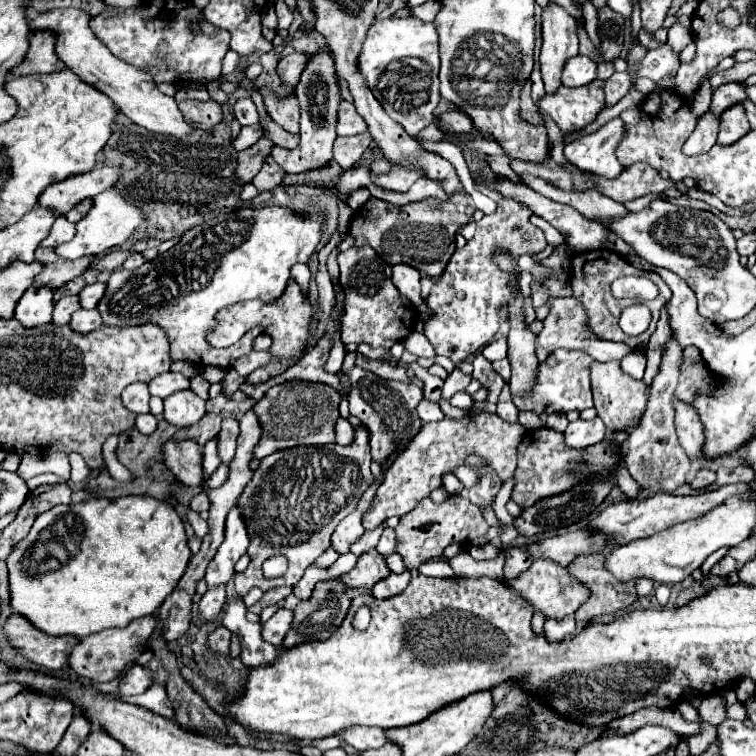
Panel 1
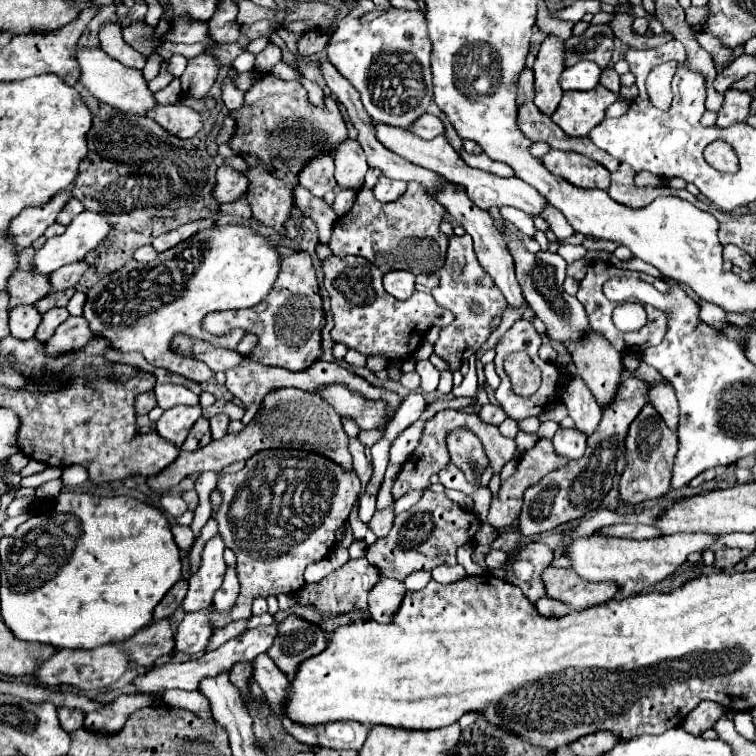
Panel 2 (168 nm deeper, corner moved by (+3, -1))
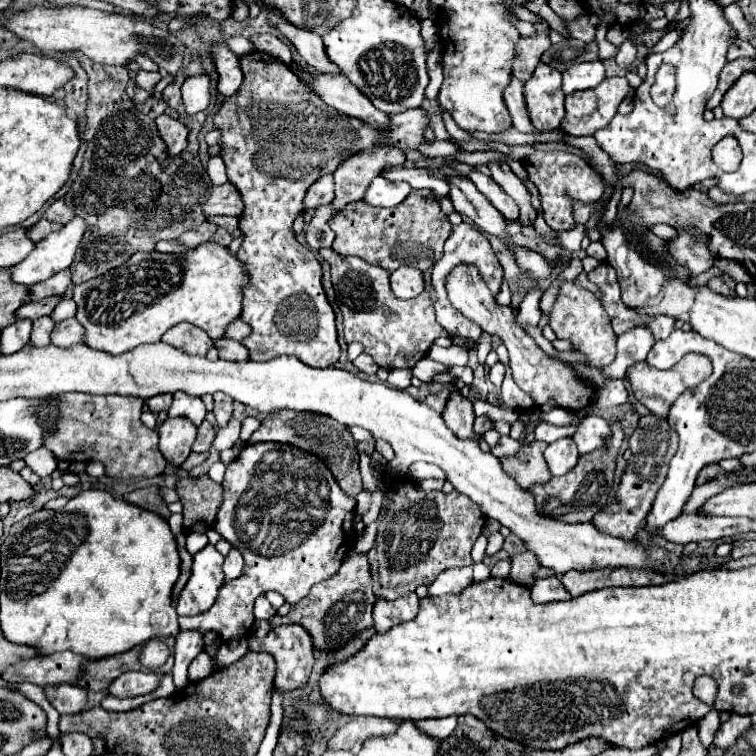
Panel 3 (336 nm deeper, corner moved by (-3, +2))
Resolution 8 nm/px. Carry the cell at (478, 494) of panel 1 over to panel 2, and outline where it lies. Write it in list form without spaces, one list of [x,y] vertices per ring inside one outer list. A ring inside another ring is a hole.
[[[456,429],[450,431],[446,443],[448,443],[452,463],[464,471],[466,479],[472,485],[478,485],[480,481],[476,473],[482,473],[488,467],[488,457],[482,449],[480,439],[468,429]]]

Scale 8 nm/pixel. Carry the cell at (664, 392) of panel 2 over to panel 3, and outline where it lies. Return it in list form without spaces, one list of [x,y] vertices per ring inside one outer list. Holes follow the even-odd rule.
[[[686,354],[674,368],[670,370],[656,370],[646,362],[638,362],[628,370],[628,380],[634,390],[634,396],[656,416],[666,418],[670,412],[670,404],[690,386],[697,386],[706,380],[712,373],[712,364],[702,354]]]

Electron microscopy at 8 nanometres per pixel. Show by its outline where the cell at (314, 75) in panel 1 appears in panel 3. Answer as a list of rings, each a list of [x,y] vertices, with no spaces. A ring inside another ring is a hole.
[[[328,174],[328,176],[322,176],[320,180],[316,180],[308,188],[306,198],[304,198],[304,208],[312,210],[322,204],[330,204],[332,200],[334,200],[334,178],[332,178],[332,174]]]

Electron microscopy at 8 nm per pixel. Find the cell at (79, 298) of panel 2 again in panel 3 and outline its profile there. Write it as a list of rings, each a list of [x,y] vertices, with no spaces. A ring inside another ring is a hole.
[[[64,298],[64,300],[54,308],[54,312],[52,312],[50,316],[52,316],[52,320],[60,322],[60,320],[66,320],[66,318],[72,318],[74,314],[76,314],[76,302],[70,300],[70,298]]]

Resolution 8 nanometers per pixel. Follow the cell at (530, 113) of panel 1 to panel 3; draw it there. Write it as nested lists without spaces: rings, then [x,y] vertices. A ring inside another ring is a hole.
[[[542,22],[536,26],[536,36],[534,38],[522,38],[518,42],[518,56],[514,62],[514,76],[518,76],[522,82],[526,82],[536,64],[540,62],[540,56],[550,48],[550,38],[548,38],[548,24]]]

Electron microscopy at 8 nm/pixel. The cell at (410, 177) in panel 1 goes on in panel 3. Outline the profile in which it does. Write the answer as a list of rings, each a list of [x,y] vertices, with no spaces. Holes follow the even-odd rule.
[[[376,176],[370,182],[370,188],[364,194],[364,200],[374,206],[396,206],[410,194],[410,184],[406,182],[388,182],[382,176]]]

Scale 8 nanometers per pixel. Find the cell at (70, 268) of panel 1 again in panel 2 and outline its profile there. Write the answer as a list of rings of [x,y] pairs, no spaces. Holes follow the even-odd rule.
[[[32,247],[22,249],[18,253],[18,271],[16,275],[8,277],[8,285],[6,285],[6,293],[10,297],[8,309],[18,307],[18,305],[32,305],[50,293],[48,277],[32,275],[30,271],[32,257],[34,257]]]

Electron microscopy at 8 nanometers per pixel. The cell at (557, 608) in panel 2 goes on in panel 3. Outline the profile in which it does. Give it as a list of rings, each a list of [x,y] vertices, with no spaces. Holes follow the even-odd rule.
[[[550,576],[544,580],[540,578],[540,580],[536,580],[536,584],[530,590],[532,590],[532,600],[540,602],[540,604],[570,600],[570,594],[566,592],[566,588],[562,588],[562,582],[558,576]]]

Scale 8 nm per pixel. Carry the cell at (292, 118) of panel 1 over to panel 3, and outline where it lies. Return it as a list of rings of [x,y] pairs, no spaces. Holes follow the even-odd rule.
[[[252,52],[240,58],[240,66],[244,72],[244,82],[236,96],[224,100],[214,116],[214,126],[222,130],[220,156],[226,164],[228,180],[242,192],[242,200],[246,204],[240,216],[242,246],[238,250],[238,258],[250,268],[252,274],[252,282],[250,288],[246,288],[246,300],[242,310],[242,320],[252,328],[252,334],[242,344],[250,350],[250,358],[254,362],[268,362],[282,354],[290,354],[306,366],[328,368],[334,366],[340,356],[334,310],[322,288],[322,266],[316,260],[312,248],[298,242],[292,230],[292,222],[304,208],[304,194],[310,184],[320,176],[334,172],[334,168],[338,168],[338,164],[342,164],[354,152],[386,142],[398,148],[416,148],[426,154],[426,150],[434,146],[422,144],[422,140],[426,140],[424,132],[430,128],[430,120],[424,108],[394,114],[390,116],[394,120],[390,136],[378,136],[378,132],[374,132],[370,124],[362,124],[362,120],[354,120],[350,116],[334,112],[334,108],[330,108],[322,98],[310,92],[310,88],[302,80],[298,80],[298,76],[278,58],[264,52]]]

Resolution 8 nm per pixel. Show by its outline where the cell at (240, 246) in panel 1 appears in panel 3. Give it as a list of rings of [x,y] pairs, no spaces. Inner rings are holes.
[[[204,242],[190,252],[180,254],[160,254],[160,252],[136,252],[122,266],[98,276],[90,282],[78,284],[74,288],[74,300],[78,304],[78,322],[86,328],[86,346],[102,350],[108,354],[124,354],[140,344],[156,344],[162,334],[180,324],[190,322],[206,330],[212,338],[222,338],[226,328],[242,312],[242,290],[250,284],[248,268],[232,254],[226,246],[218,242]]]

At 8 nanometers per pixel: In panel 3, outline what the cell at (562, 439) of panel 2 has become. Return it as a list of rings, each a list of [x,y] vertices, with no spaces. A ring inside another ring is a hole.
[[[560,438],[556,442],[552,442],[546,452],[546,462],[550,466],[550,472],[554,476],[560,476],[560,474],[566,474],[570,468],[574,468],[578,464],[578,448],[574,444],[572,438]]]

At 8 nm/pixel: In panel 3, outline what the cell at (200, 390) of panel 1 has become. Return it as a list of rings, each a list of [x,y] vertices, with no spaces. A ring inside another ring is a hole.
[[[222,392],[213,394],[213,400],[213,412],[216,414],[218,426],[224,428],[224,426],[230,422],[230,418],[232,418],[232,400],[230,400],[230,396],[226,396],[226,394],[222,394]]]

